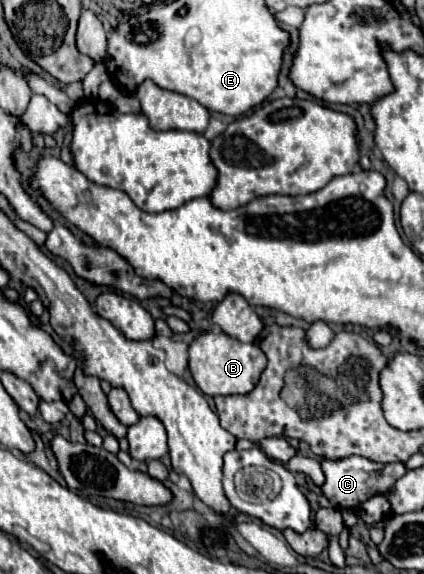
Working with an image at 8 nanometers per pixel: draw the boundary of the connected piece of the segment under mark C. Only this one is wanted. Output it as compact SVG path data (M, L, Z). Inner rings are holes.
M350 456L350 458L338 460L338 462L322 460L320 466L326 476L326 482L320 488L322 494L328 498L332 508L348 508L348 510L356 510L364 500L368 500L376 494L386 494L392 488L392 484L408 472L404 462L376 464L376 462L372 462L368 458L360 458L360 456Z

